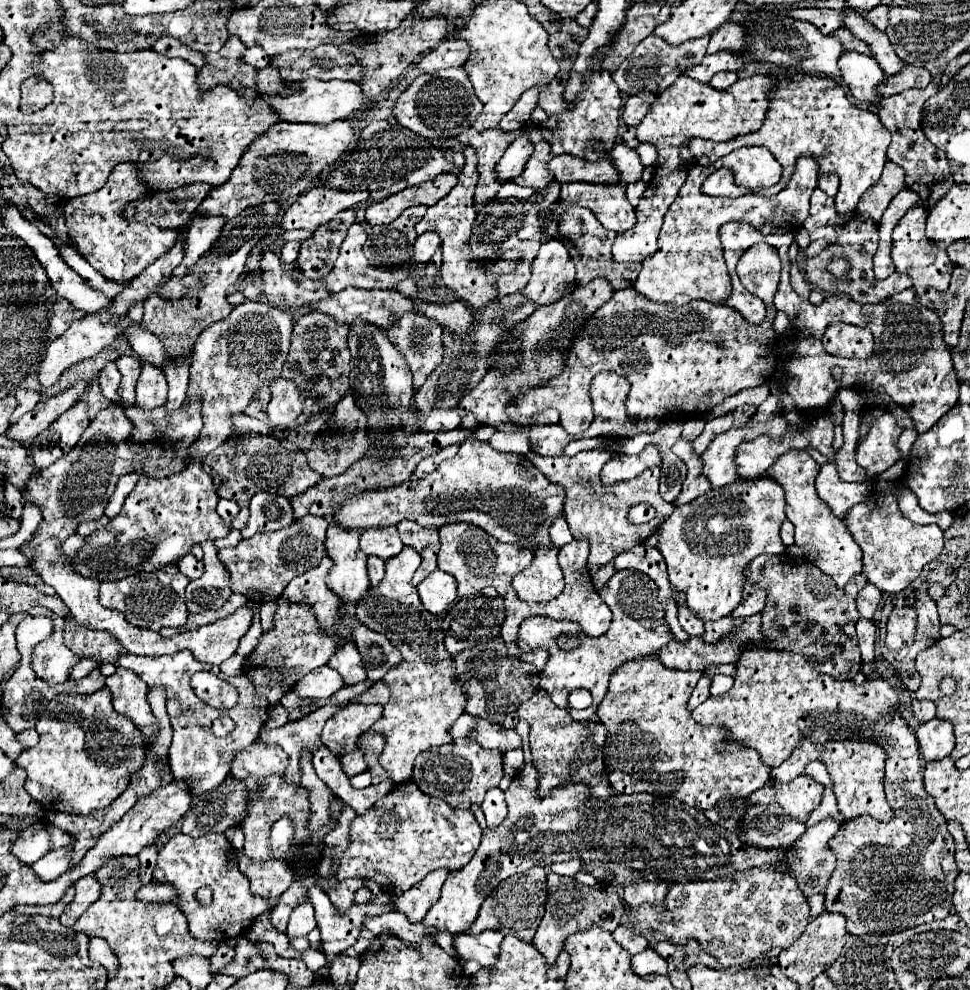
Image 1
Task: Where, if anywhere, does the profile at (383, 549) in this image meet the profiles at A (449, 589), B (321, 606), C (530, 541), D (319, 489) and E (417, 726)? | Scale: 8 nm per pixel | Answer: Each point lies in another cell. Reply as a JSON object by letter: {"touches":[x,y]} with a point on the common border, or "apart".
{"A":"apart","B":"apart","C":{"touches":[379,526]},"D":"apart","E":{"touches":[395,554]}}

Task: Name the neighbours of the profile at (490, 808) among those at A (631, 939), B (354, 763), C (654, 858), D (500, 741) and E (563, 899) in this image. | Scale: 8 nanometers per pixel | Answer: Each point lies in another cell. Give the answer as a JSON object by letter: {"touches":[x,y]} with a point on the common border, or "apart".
{"A":"apart","B":"apart","C":{"touches":[506,814]},"D":"apart","E":"apart"}

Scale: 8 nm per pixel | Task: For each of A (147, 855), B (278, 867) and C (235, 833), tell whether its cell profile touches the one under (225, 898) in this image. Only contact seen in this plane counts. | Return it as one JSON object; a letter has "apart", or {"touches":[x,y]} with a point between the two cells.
{"A":{"touches":[155,863]},"B":{"touches":[249,882]},"C":{"touches":[229,841]}}

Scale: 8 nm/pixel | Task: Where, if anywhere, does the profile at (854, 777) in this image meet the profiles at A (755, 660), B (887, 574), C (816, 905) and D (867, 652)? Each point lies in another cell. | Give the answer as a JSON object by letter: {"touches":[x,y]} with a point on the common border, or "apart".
{"A":{"touches":[882,780]},"B":"apart","C":"apart","D":"apart"}

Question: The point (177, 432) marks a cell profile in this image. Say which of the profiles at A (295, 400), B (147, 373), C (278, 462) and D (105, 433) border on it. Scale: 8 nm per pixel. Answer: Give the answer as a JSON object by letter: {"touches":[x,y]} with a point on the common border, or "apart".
{"A":{"touches":[201,416]},"B":{"touches":[147,410]},"C":"apart","D":{"touches":[129,420]}}

